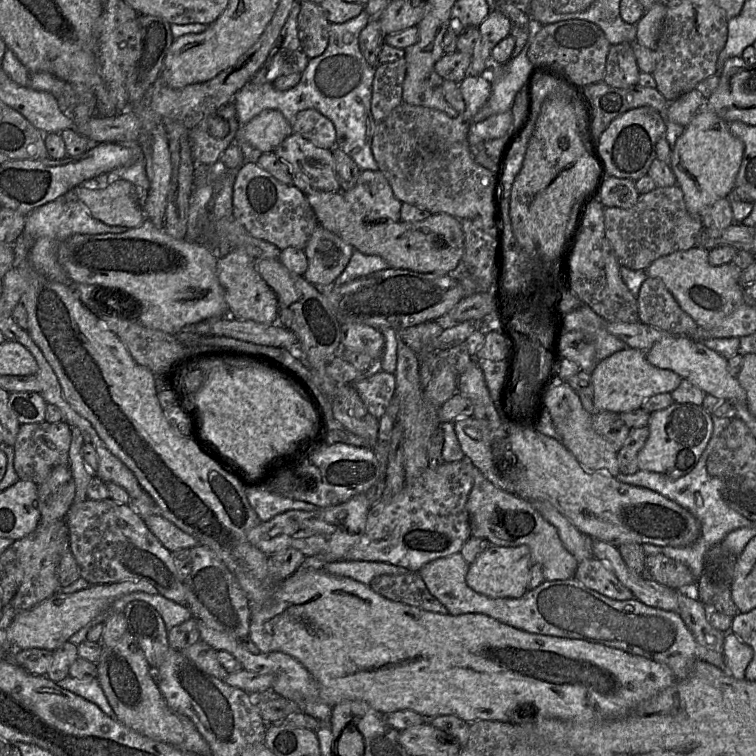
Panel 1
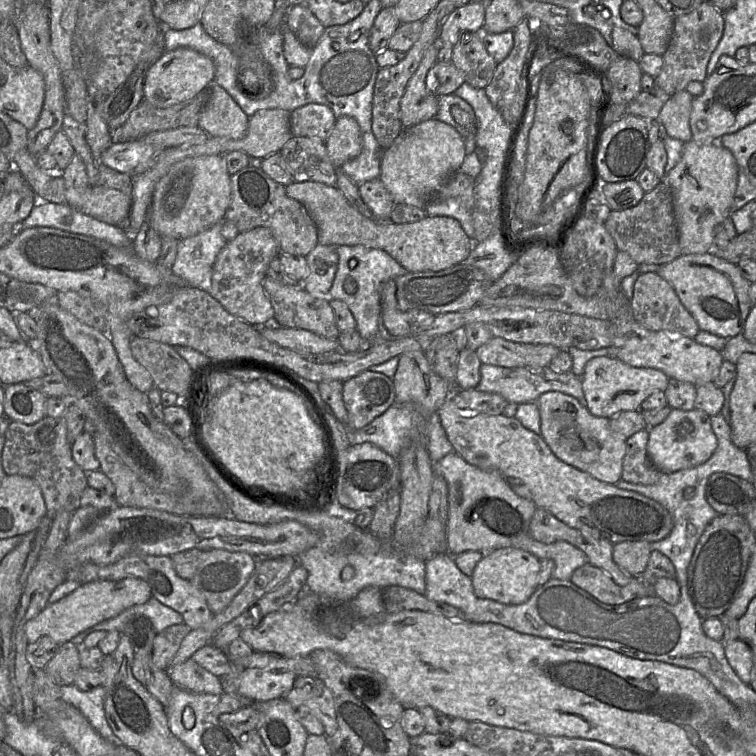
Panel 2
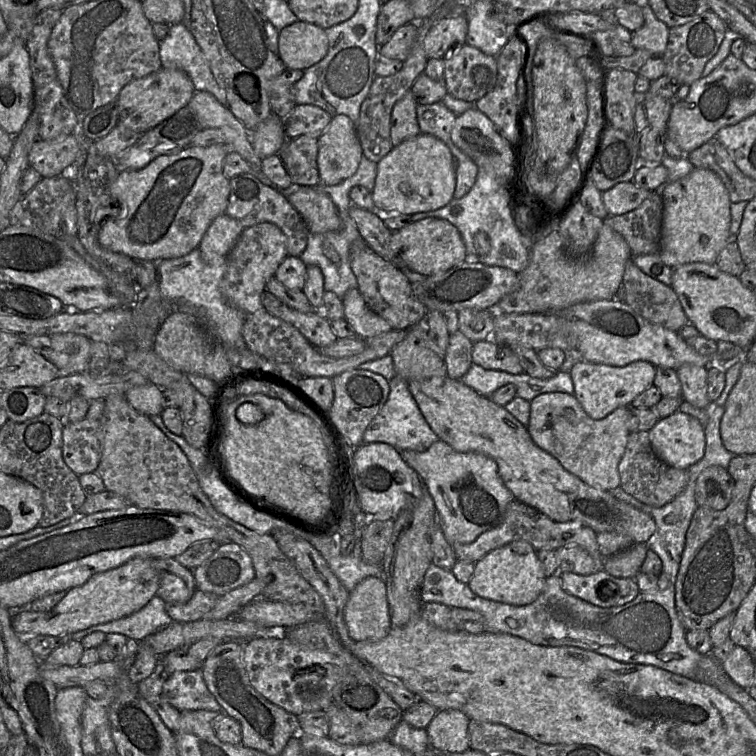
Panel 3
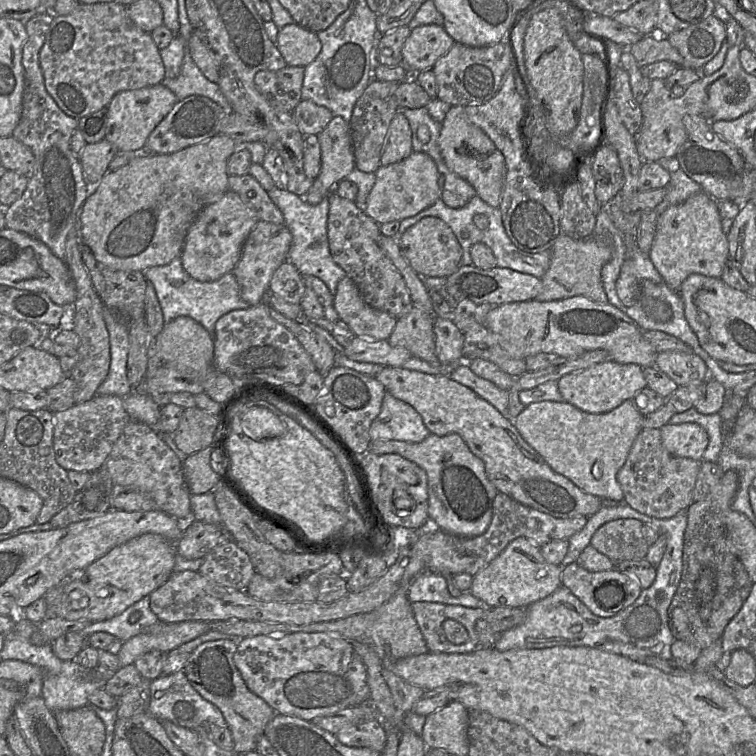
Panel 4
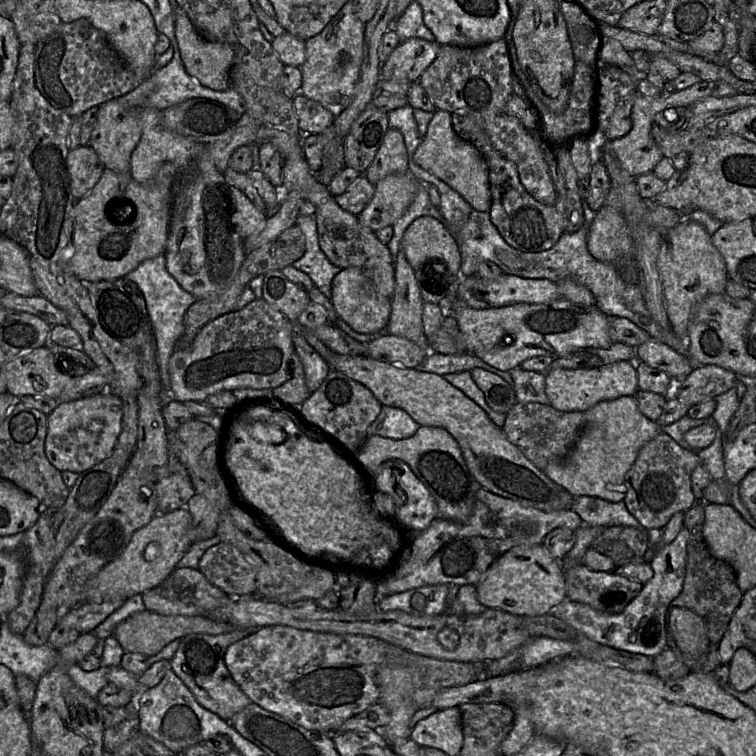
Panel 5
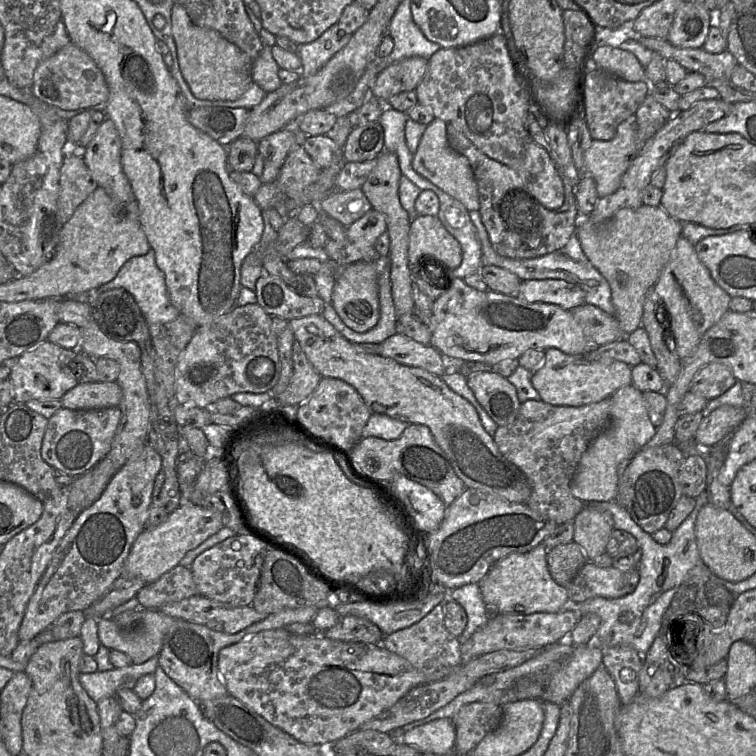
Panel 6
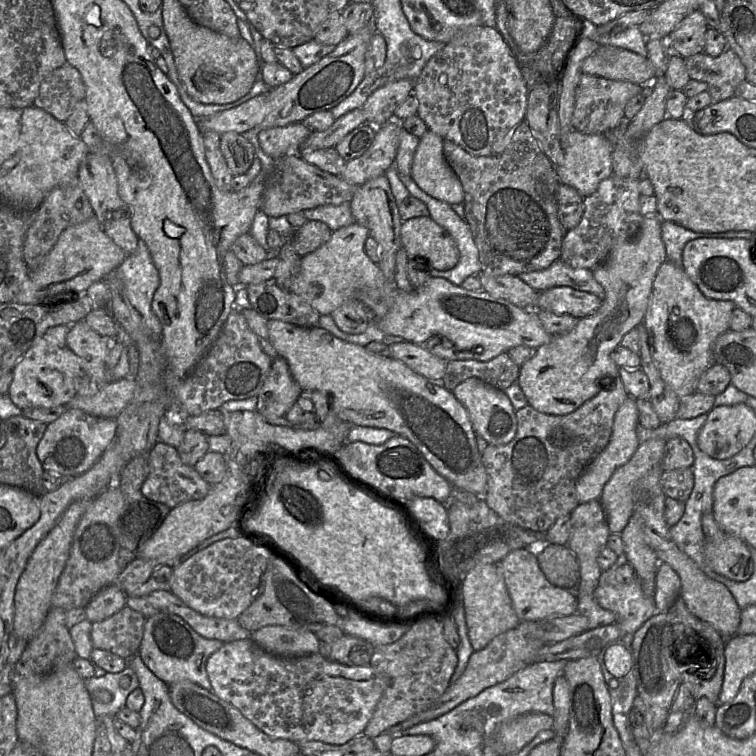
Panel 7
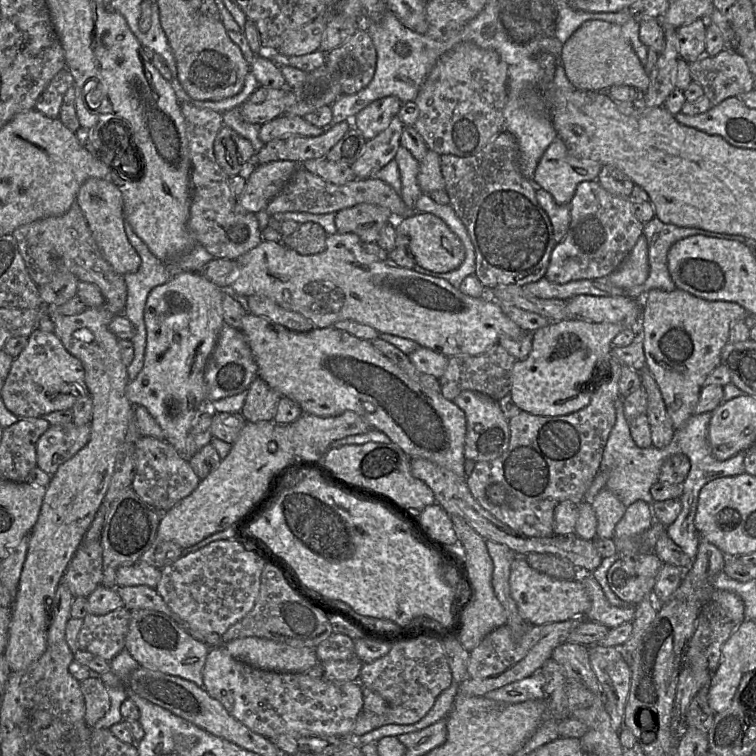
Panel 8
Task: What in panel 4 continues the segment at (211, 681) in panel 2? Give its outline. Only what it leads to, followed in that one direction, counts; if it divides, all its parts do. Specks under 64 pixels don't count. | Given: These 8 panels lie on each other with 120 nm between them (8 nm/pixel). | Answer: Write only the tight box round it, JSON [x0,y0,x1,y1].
[146,671,227,730]

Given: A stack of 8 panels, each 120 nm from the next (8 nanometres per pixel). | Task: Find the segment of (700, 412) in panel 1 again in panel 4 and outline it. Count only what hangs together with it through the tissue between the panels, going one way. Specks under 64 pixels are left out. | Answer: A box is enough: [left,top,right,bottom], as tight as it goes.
[660,423,709,460]

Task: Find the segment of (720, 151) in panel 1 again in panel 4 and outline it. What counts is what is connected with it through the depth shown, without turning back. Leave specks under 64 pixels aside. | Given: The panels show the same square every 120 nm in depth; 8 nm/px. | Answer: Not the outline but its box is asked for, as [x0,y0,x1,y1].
[649,191,729,292]

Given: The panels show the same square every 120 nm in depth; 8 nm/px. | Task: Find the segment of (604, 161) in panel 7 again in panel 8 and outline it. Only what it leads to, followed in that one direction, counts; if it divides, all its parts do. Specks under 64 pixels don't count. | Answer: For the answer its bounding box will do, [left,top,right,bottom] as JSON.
[532,138,602,204]

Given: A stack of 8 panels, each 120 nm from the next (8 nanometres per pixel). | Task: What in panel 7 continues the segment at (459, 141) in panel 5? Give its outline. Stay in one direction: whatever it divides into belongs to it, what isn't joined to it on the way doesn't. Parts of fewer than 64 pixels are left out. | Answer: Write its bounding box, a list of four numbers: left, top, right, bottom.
[411,130,462,204]

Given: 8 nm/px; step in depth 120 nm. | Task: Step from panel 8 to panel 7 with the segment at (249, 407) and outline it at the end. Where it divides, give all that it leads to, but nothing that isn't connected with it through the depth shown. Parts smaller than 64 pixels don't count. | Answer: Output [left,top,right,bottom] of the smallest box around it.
[256,356,303,418]

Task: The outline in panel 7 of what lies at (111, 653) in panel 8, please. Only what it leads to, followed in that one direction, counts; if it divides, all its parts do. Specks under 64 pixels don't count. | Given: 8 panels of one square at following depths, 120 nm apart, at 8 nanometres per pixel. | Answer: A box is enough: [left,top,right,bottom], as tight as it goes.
[92,606,145,659]

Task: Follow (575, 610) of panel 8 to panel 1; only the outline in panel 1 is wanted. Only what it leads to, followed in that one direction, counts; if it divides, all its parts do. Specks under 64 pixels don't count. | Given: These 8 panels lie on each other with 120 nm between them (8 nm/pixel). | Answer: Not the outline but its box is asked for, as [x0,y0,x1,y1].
[466,545,532,598]

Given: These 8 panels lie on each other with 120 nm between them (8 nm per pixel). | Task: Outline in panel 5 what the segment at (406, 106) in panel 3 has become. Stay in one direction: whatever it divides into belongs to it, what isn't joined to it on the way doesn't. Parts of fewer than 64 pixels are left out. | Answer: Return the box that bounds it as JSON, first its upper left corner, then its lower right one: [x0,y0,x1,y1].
[364,128,408,185]

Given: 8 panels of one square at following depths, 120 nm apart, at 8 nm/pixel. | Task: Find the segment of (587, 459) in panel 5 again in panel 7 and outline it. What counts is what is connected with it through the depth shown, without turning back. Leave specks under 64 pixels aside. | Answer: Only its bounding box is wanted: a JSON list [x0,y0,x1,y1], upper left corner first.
[576,396,640,503]

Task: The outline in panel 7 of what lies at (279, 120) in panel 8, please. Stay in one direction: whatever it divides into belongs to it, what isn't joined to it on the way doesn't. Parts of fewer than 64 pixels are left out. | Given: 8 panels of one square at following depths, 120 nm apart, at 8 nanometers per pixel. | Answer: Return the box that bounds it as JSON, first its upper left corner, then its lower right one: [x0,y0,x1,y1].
[258,122,311,161]

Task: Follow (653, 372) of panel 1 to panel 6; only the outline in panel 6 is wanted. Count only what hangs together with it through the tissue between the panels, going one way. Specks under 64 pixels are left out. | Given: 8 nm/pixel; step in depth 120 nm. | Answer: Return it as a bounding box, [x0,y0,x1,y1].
[531,348,632,406]

